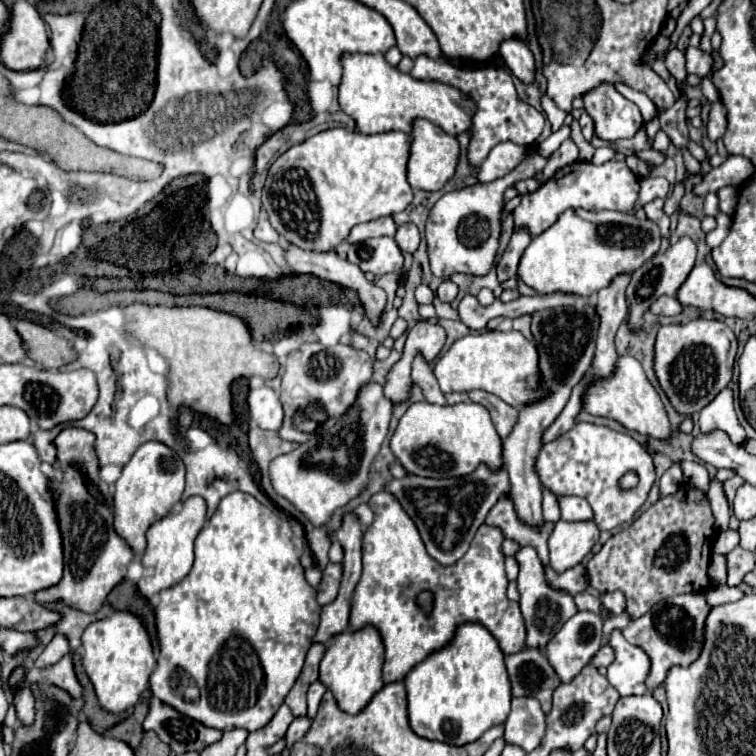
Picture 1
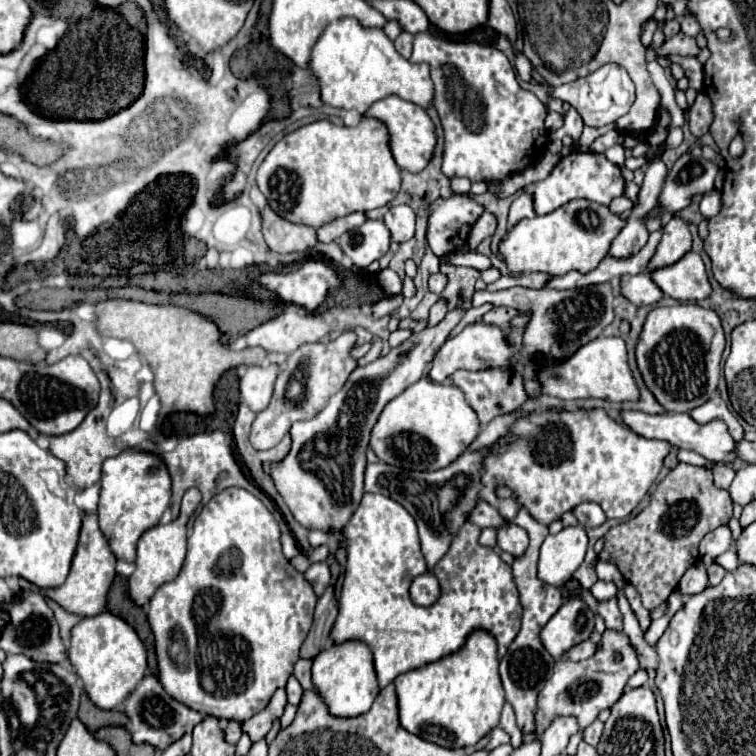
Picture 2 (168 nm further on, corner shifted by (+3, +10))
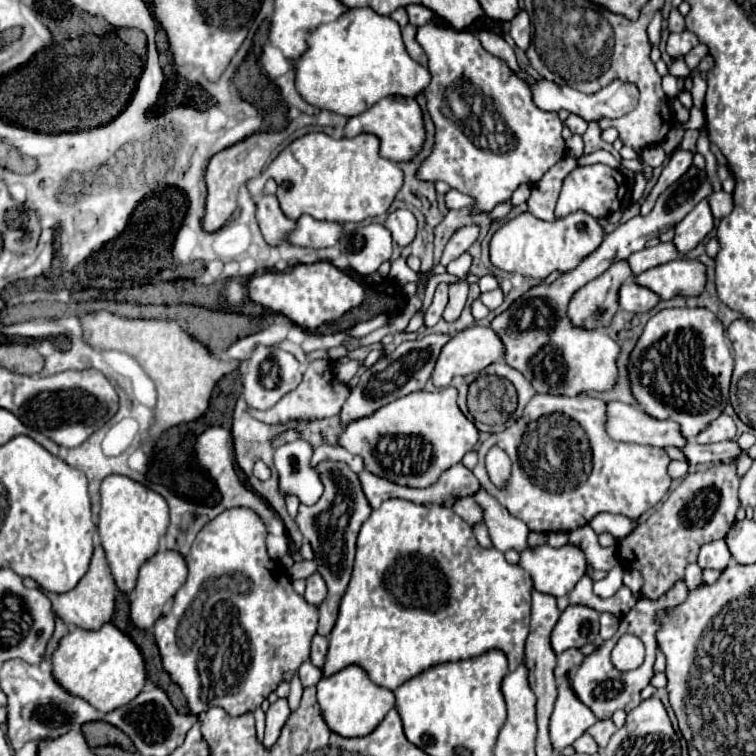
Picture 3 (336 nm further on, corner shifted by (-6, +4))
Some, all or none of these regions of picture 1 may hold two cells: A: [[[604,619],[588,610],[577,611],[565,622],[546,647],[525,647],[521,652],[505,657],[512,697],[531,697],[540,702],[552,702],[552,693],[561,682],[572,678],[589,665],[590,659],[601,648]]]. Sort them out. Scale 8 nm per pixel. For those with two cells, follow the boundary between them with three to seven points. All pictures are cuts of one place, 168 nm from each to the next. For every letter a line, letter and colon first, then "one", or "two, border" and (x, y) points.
A: two, border (544, 648), (546, 659), (561, 681)

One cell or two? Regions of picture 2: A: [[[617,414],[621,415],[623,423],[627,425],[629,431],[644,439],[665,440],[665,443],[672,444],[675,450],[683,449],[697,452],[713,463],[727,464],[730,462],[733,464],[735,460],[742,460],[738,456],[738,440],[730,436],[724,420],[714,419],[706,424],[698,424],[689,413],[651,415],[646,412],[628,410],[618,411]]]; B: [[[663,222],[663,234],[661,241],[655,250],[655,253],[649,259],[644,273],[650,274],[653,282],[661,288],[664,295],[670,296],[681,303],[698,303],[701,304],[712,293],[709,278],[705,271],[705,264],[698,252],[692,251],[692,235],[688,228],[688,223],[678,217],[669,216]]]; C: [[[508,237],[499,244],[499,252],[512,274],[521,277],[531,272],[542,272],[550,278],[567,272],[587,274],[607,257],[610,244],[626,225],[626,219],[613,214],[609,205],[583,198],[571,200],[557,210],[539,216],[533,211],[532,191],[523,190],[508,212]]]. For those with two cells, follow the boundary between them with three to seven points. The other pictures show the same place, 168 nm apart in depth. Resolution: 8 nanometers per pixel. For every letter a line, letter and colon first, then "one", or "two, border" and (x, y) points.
A: one
B: two, border (691, 251), (687, 251), (672, 264), (657, 268), (650, 275)
C: two, border (535, 214), (533, 217), (521, 219), (508, 229)

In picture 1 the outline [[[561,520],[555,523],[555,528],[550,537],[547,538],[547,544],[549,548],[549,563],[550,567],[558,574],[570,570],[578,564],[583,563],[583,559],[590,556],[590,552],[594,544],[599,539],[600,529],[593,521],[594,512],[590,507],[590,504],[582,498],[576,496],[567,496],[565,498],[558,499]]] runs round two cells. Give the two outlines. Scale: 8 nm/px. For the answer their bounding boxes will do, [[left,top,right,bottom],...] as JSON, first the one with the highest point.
[[558,496,594,522],[547,521,600,574]]

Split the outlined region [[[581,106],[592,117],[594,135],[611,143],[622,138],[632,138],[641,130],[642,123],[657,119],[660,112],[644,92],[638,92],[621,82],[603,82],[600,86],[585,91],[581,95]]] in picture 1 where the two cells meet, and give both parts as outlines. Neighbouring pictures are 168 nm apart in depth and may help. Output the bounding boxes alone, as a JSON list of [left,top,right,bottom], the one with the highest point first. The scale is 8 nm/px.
[[581,82,644,142],[611,82,659,123]]

